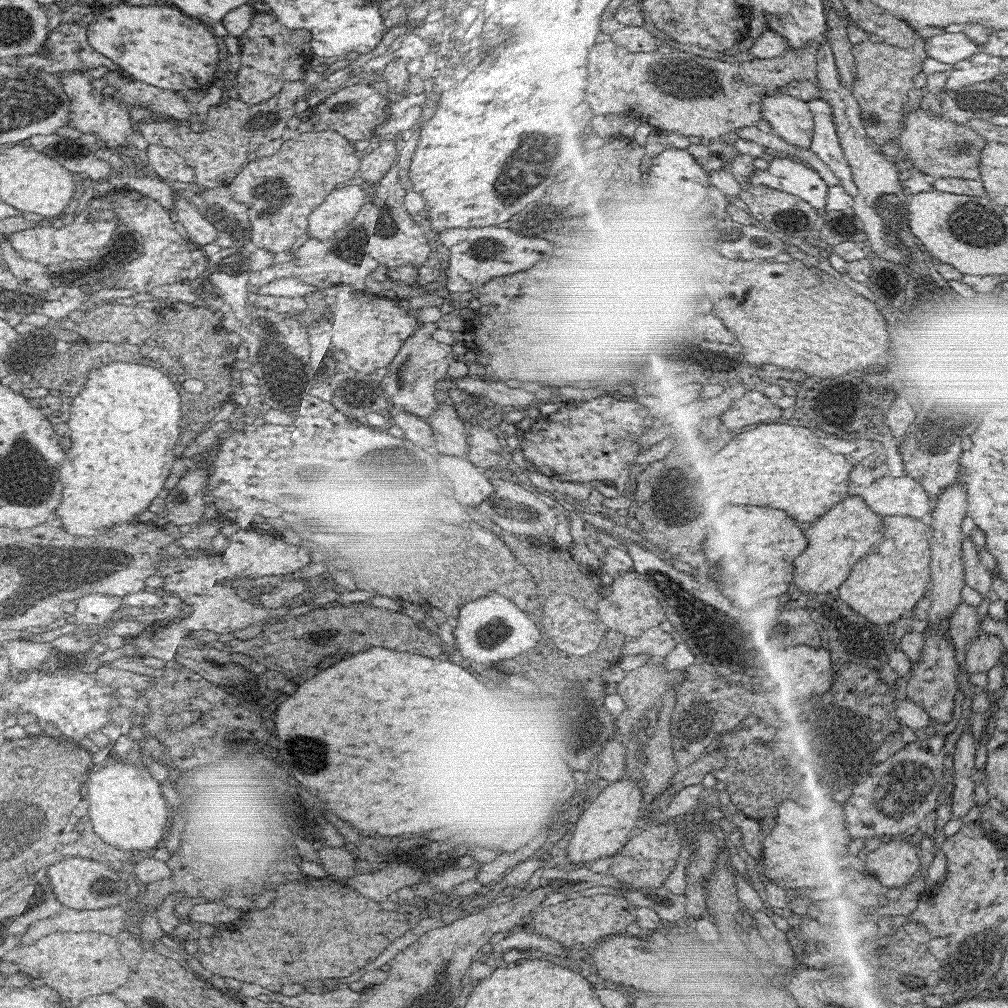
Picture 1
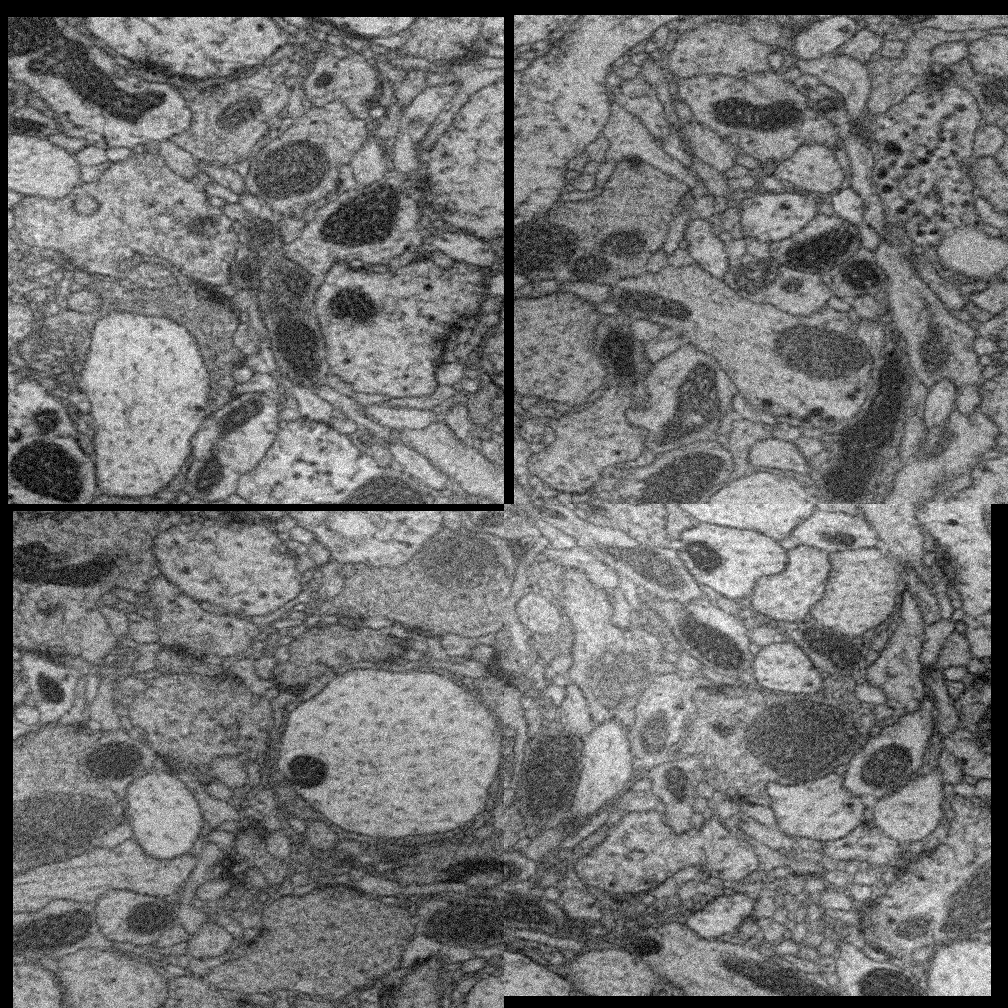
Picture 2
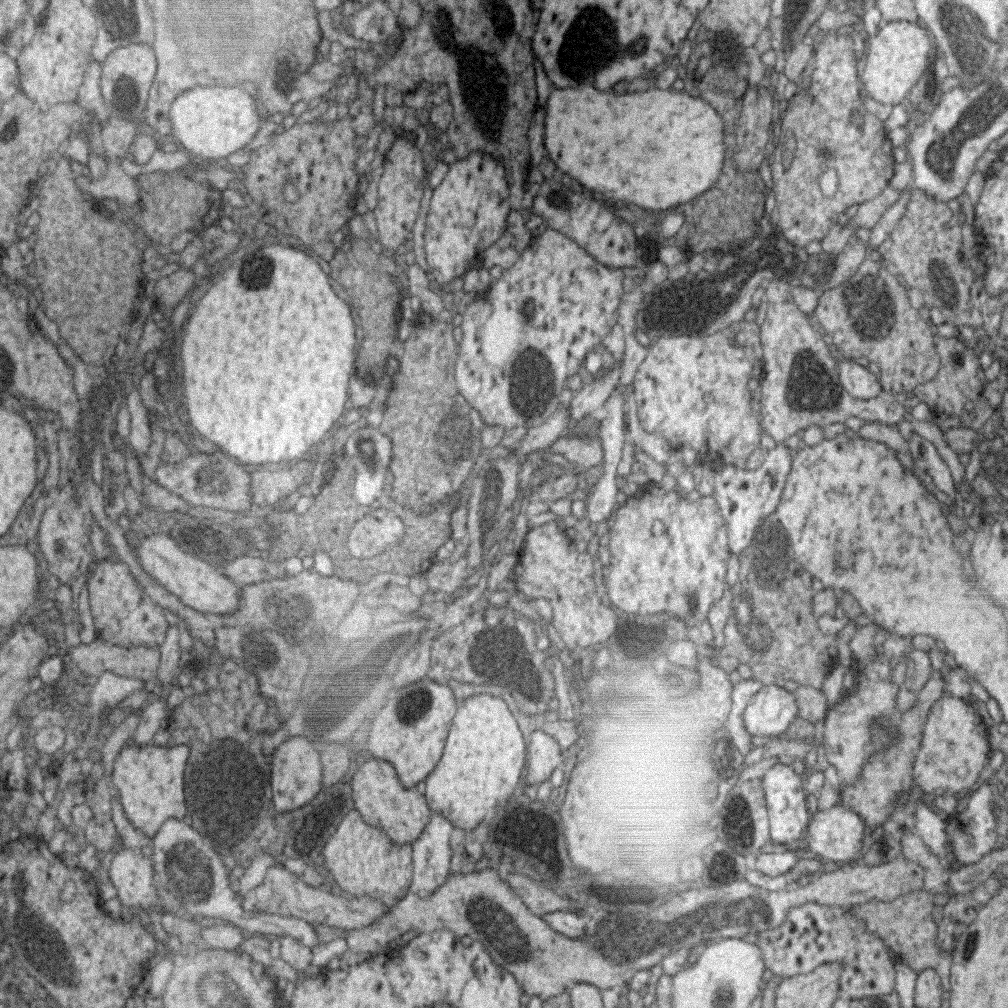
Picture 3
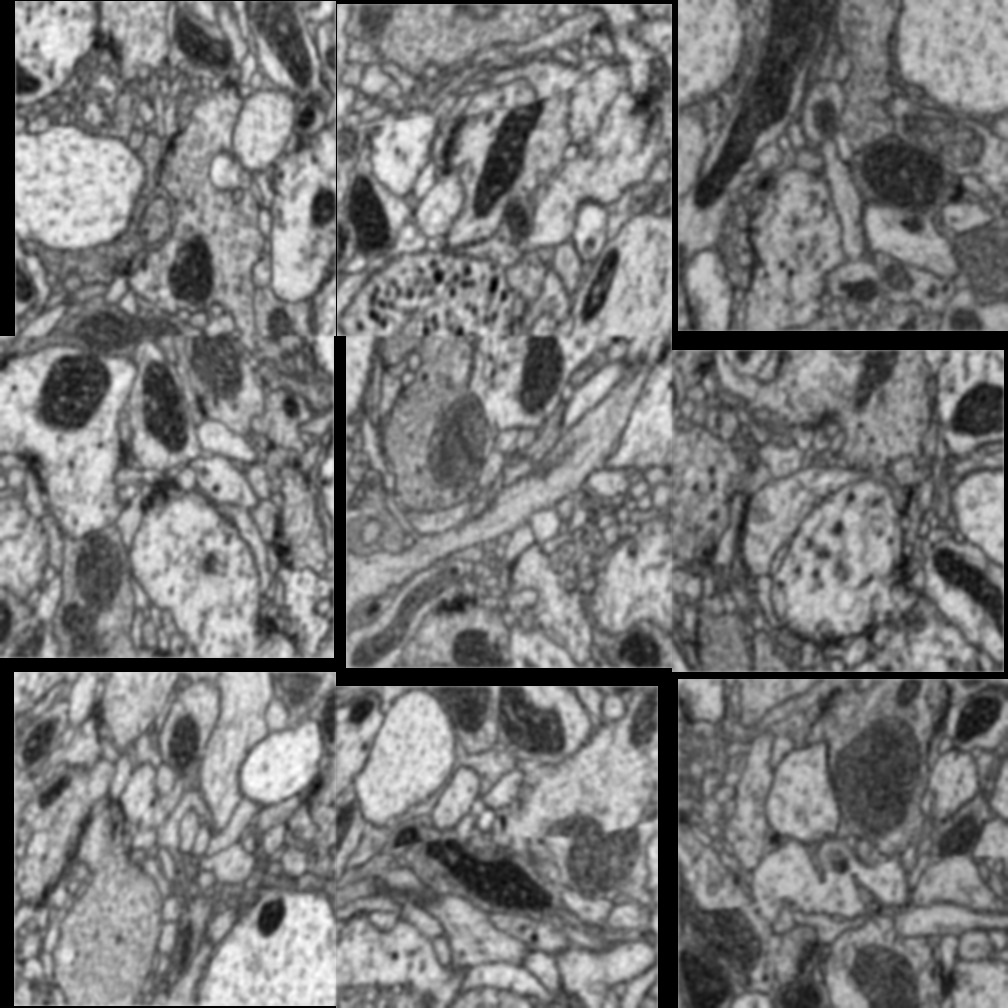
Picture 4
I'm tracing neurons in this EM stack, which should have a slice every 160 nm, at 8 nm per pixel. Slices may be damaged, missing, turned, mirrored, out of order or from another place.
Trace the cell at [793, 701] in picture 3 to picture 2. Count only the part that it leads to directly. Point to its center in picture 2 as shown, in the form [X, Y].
[706, 249]

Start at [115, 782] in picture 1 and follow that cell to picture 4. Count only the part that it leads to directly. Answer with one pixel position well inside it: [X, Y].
[276, 767]

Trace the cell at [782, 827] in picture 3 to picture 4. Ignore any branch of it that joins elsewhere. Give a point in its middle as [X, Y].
[400, 147]

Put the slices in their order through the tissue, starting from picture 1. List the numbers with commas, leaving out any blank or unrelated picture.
1, 3, 2, 4

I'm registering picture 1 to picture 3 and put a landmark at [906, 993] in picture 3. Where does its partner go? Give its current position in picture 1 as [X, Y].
[944, 66]

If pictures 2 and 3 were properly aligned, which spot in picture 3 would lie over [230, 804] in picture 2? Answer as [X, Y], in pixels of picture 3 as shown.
[236, 194]

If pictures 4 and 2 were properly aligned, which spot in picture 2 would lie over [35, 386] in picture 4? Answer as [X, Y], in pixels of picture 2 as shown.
[368, 347]

